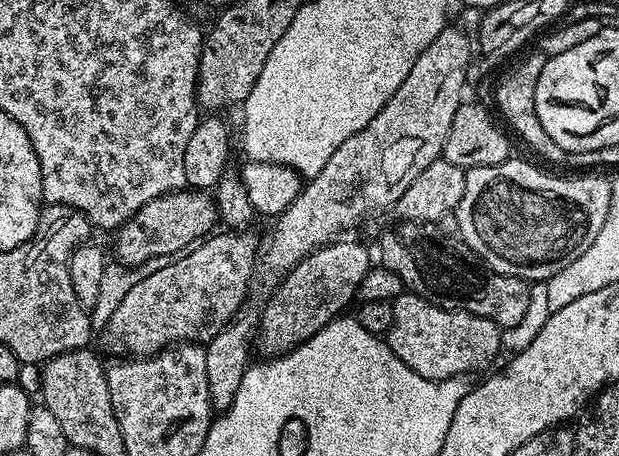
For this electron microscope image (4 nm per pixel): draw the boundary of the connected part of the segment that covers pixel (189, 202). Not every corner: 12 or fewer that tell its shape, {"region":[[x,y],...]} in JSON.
{"region":[[176,189],[119,226],[123,265],[167,259],[216,225],[210,192]]}

